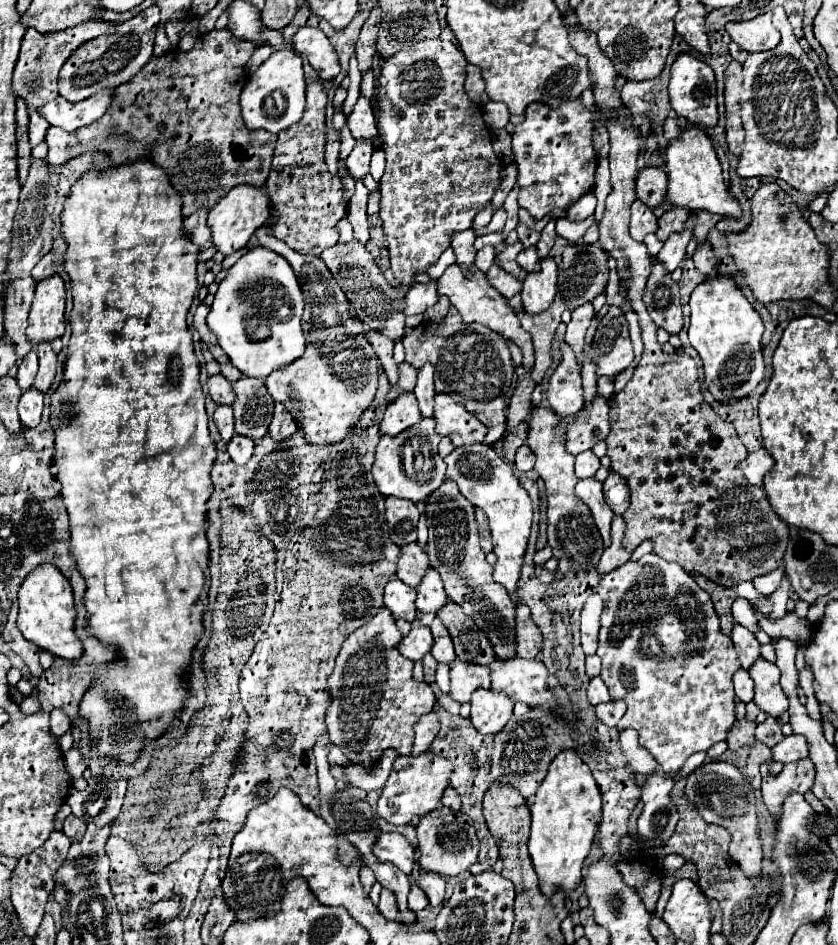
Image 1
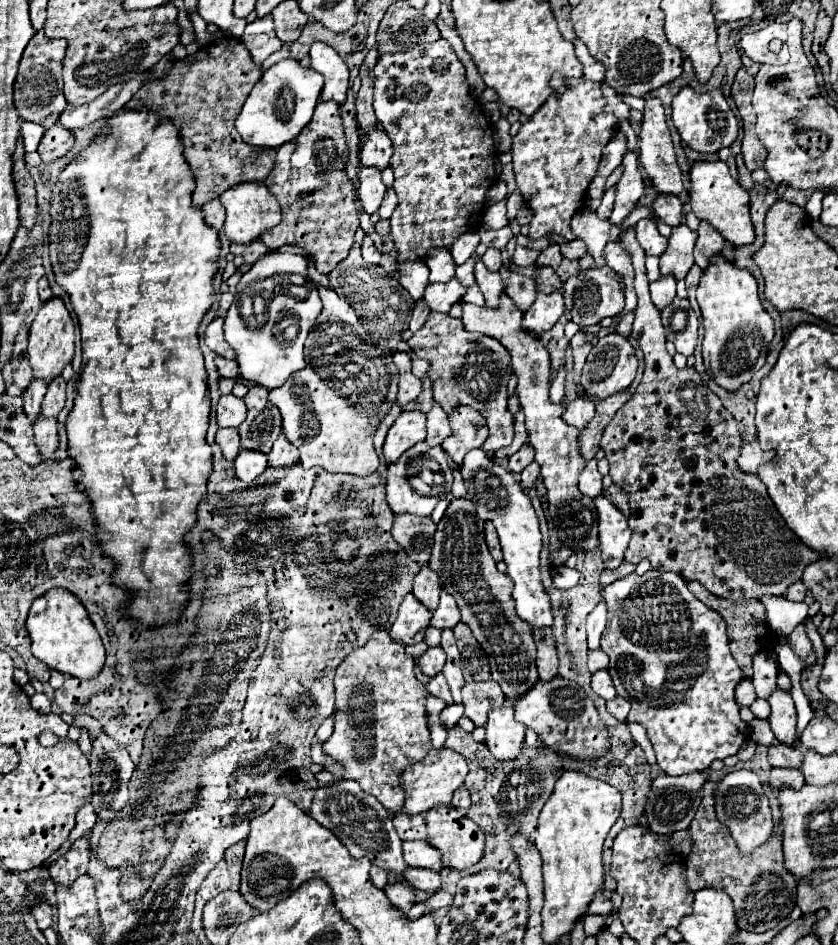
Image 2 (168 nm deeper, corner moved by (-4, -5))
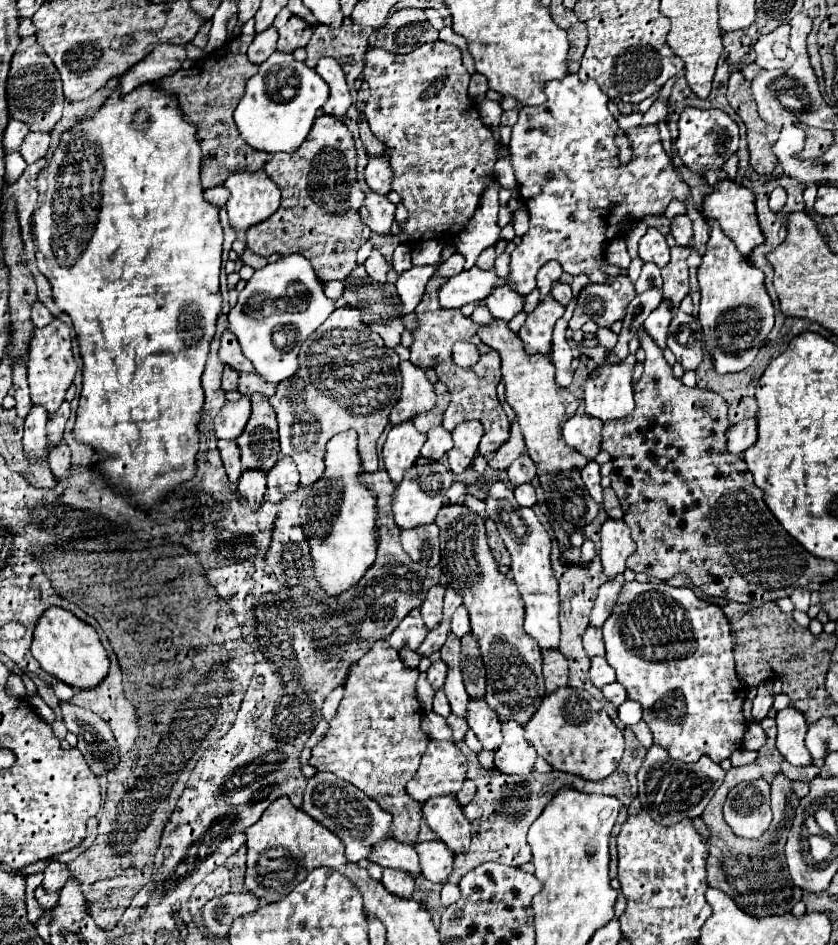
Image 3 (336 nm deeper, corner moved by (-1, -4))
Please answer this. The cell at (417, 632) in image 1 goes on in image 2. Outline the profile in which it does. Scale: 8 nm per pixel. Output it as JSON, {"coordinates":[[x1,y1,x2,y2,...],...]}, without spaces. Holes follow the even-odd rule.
{"coordinates":[[438,646,438,648,428,648,428,652,424,656,418,658,418,664,422,668,422,672,430,678,434,678,436,674,442,672,444,664,446,664,446,654,444,650]]}

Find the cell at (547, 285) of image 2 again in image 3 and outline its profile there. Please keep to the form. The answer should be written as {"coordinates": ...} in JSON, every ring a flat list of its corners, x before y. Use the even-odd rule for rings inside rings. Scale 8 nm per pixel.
{"coordinates":[[555,283,555,287,551,287,551,295,553,299,557,299,559,303,567,305,571,299,573,299,573,293,571,293,571,285,565,285,565,283]]}

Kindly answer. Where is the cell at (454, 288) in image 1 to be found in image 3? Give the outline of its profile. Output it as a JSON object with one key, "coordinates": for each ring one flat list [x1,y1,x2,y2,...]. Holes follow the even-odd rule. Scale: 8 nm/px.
{"coordinates":[[493,319,489,325,479,325,477,335,485,345,493,347,501,355,501,373,507,389,505,397,517,413,517,421,525,435,527,453,535,461,537,477,545,491,545,503,551,509,551,517,559,517,561,527,569,535,585,529,599,511,599,505,591,499,581,481,581,469,589,459,579,455,573,447,567,447,561,435,561,427,577,411,579,399,555,383,555,365,549,355,527,355,521,339,509,329,507,323,503,323,503,319]]}

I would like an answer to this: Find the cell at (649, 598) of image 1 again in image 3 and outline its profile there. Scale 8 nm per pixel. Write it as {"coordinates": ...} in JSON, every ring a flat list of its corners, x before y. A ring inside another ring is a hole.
{"coordinates":[[631,581,631,583,625,583,621,593,619,593,619,599,615,603,615,611,609,615,609,619,605,621,603,625,603,639,605,639,605,649,607,649,607,663,615,669,617,673,617,681,627,689,627,697,633,699,633,701,639,701,641,707,643,707,643,721,649,725,651,733,653,733,653,743,663,747,671,759,675,761,697,761,699,757,707,755,709,759,713,759,715,763,721,763,723,759,729,759,733,751,741,749,741,741,743,741,743,733,745,733,745,719,743,719,743,713,741,713,741,705,747,697,745,691,745,685,739,681,737,673,735,673,735,661,733,661,733,637,731,637,731,627,729,627,729,621,727,617,723,615,721,607,713,605,713,603,707,603,707,601,701,601,691,589,687,587,671,587,663,581,649,581,649,583,637,583,637,581]]}

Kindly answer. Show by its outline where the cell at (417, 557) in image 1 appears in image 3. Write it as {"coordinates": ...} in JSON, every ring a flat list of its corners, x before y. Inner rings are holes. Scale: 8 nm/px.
{"coordinates":[[441,583,429,587,423,607,421,607,421,617,429,629,433,629,441,621,441,609,443,609,443,595,445,587]]}

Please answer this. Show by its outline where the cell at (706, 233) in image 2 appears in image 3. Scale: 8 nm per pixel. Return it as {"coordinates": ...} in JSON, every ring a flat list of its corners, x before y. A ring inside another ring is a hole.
{"coordinates":[[687,203,687,215,693,221,693,249,703,255,705,253,705,245,709,241,709,223,703,219,703,215,699,213,697,205]]}

